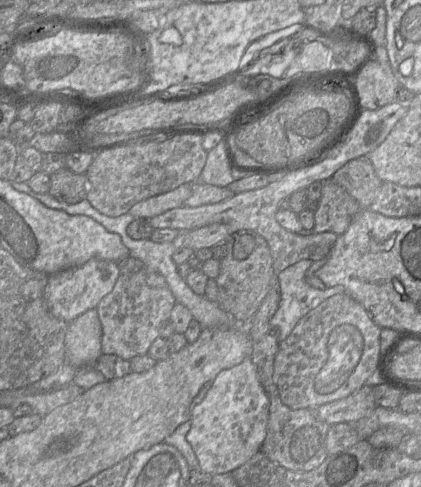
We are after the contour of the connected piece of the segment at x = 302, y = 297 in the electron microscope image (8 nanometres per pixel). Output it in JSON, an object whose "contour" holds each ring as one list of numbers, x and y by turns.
{"contour":[[303,259,281,271,277,278,280,286,279,307,270,320,270,325,278,330,280,342,285,340,309,311,325,299,346,293,342,285,320,290,310,286,305,280,306,271,314,261]]}

